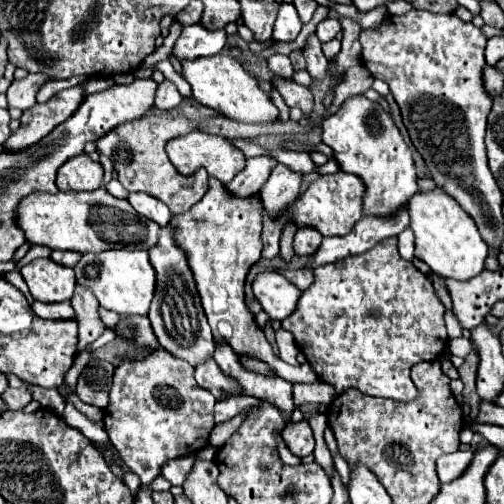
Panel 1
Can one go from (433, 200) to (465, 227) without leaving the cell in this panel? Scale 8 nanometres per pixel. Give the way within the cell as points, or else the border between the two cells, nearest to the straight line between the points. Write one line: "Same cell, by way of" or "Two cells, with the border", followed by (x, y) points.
Same cell, by way of (449, 207)

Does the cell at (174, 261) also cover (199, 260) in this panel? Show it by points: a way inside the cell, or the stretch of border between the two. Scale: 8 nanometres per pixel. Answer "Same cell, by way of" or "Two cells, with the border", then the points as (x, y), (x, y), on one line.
Two cells, with the border (168, 226), (175, 246), (178, 246), (179, 250), (182, 250), (182, 253), (186, 255), (214, 339)

